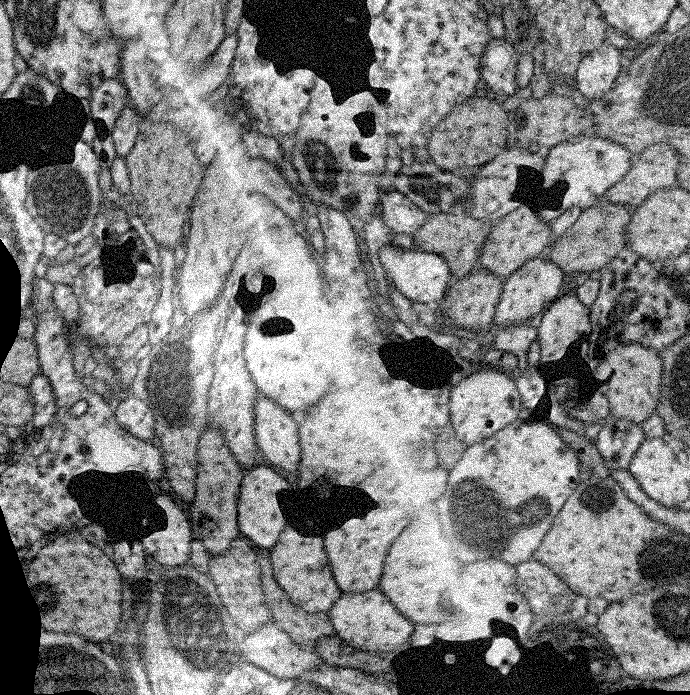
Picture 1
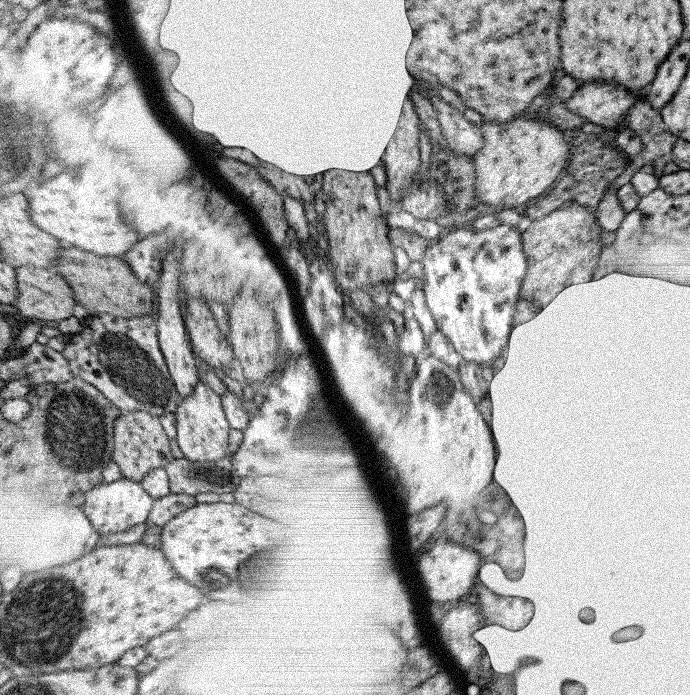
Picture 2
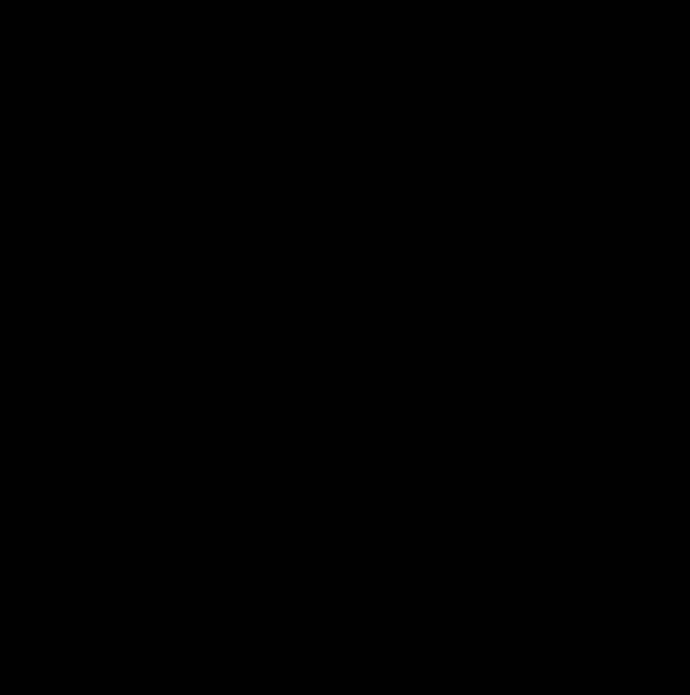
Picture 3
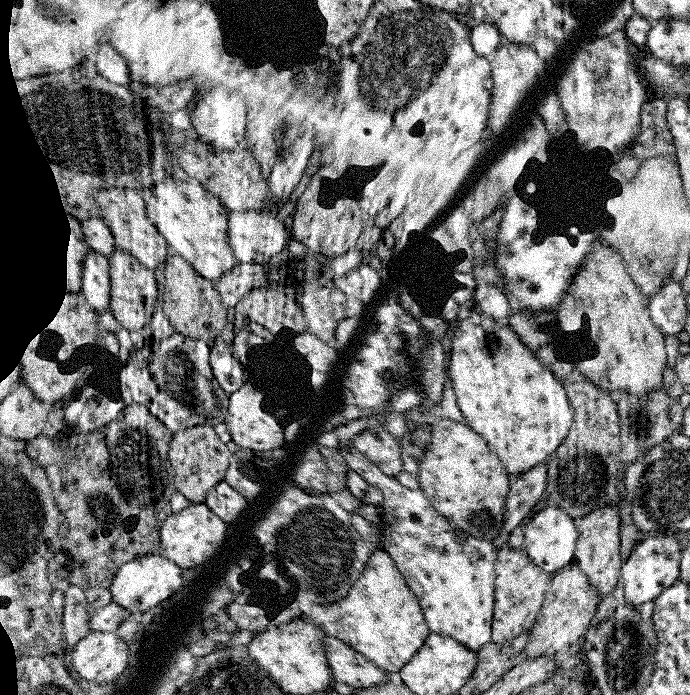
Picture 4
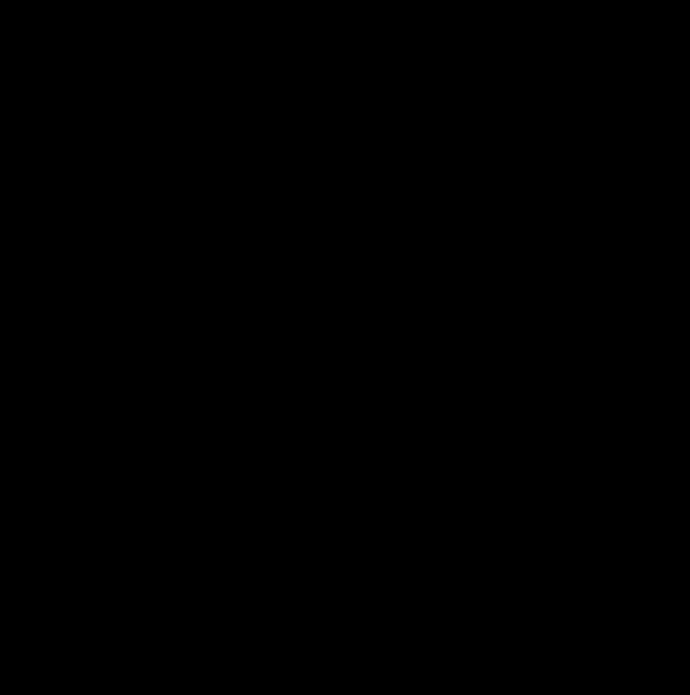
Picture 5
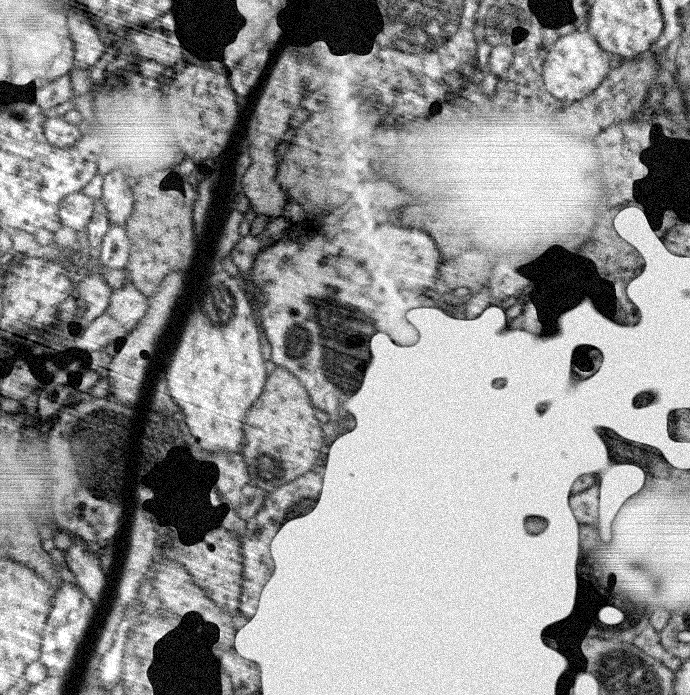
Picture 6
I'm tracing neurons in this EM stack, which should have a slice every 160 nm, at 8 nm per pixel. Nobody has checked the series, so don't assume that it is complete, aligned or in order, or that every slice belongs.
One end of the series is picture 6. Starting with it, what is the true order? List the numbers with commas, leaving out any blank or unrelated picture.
6, 2, 4, 1

